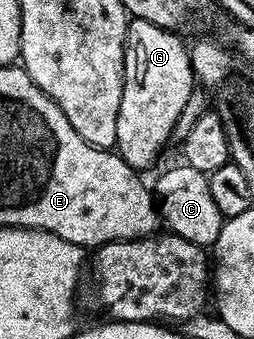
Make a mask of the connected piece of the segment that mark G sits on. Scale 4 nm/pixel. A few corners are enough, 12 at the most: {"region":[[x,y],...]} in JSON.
{"region":[[129,19],[115,151],[145,170],[194,88],[189,49]]}

